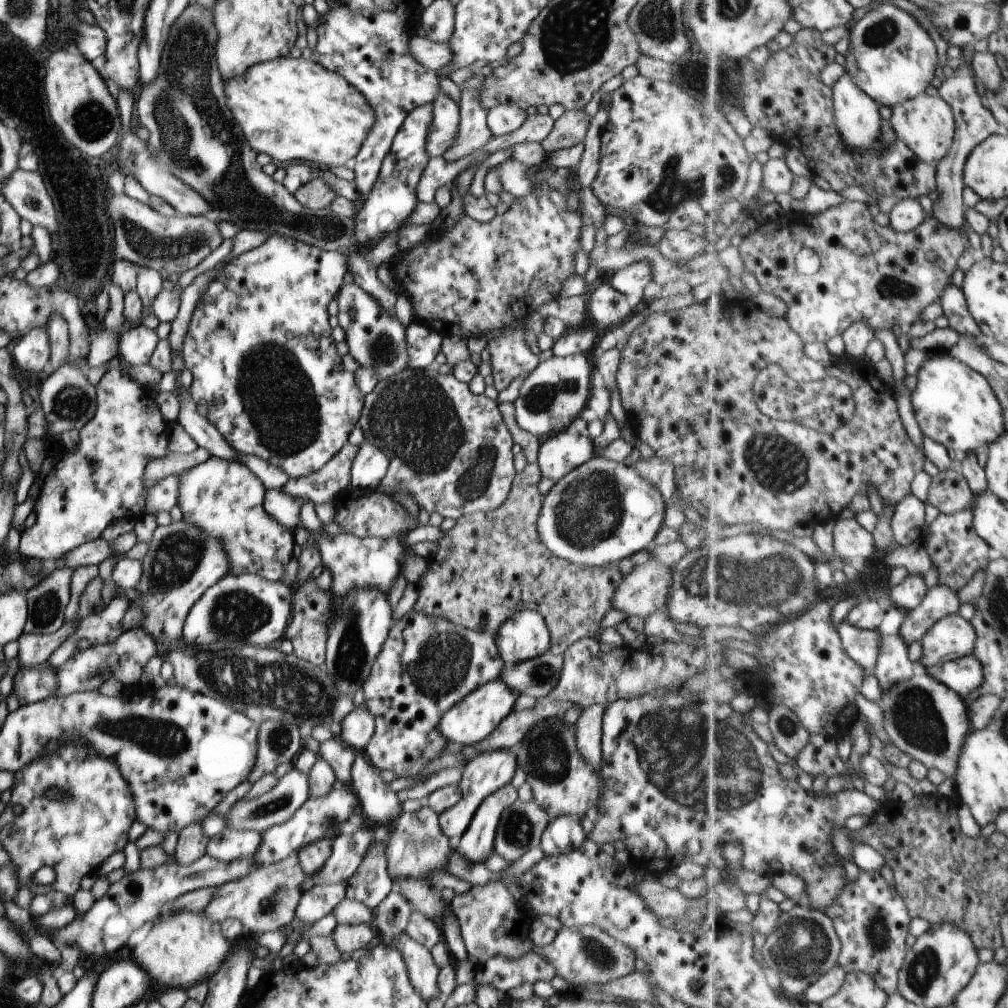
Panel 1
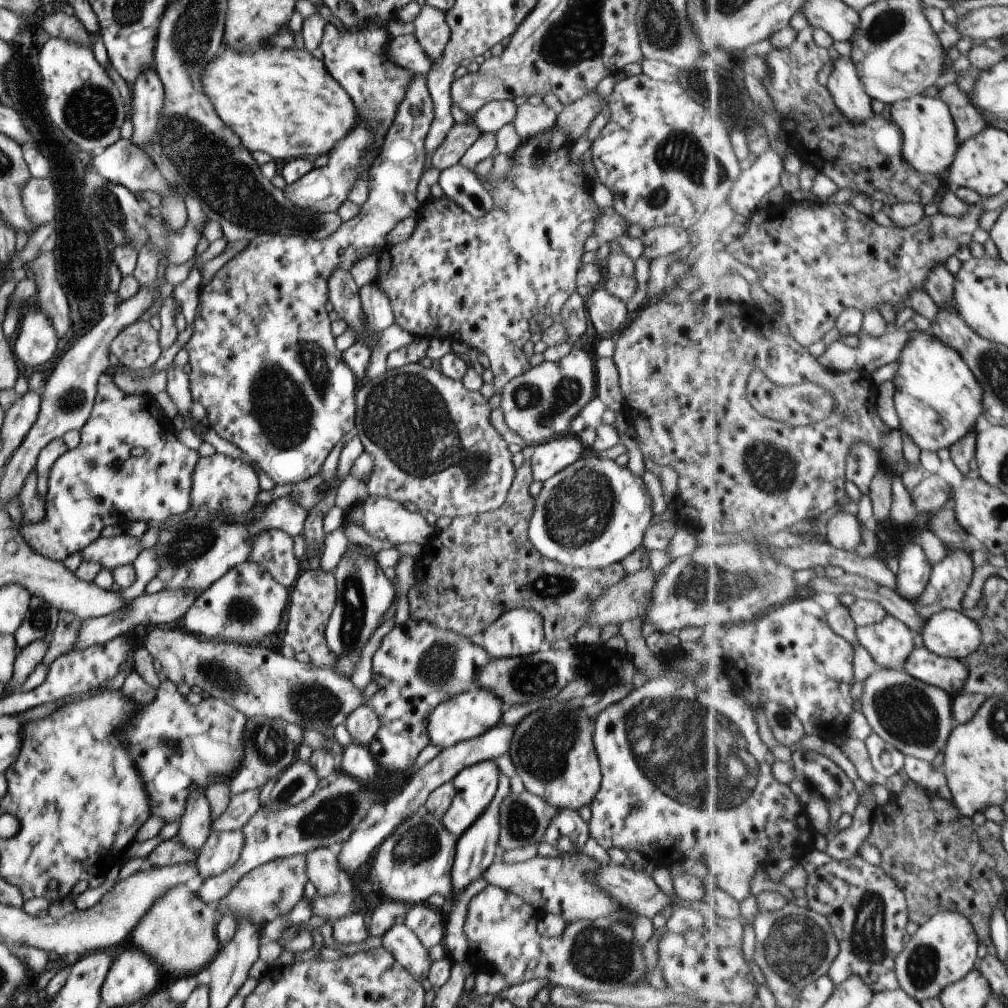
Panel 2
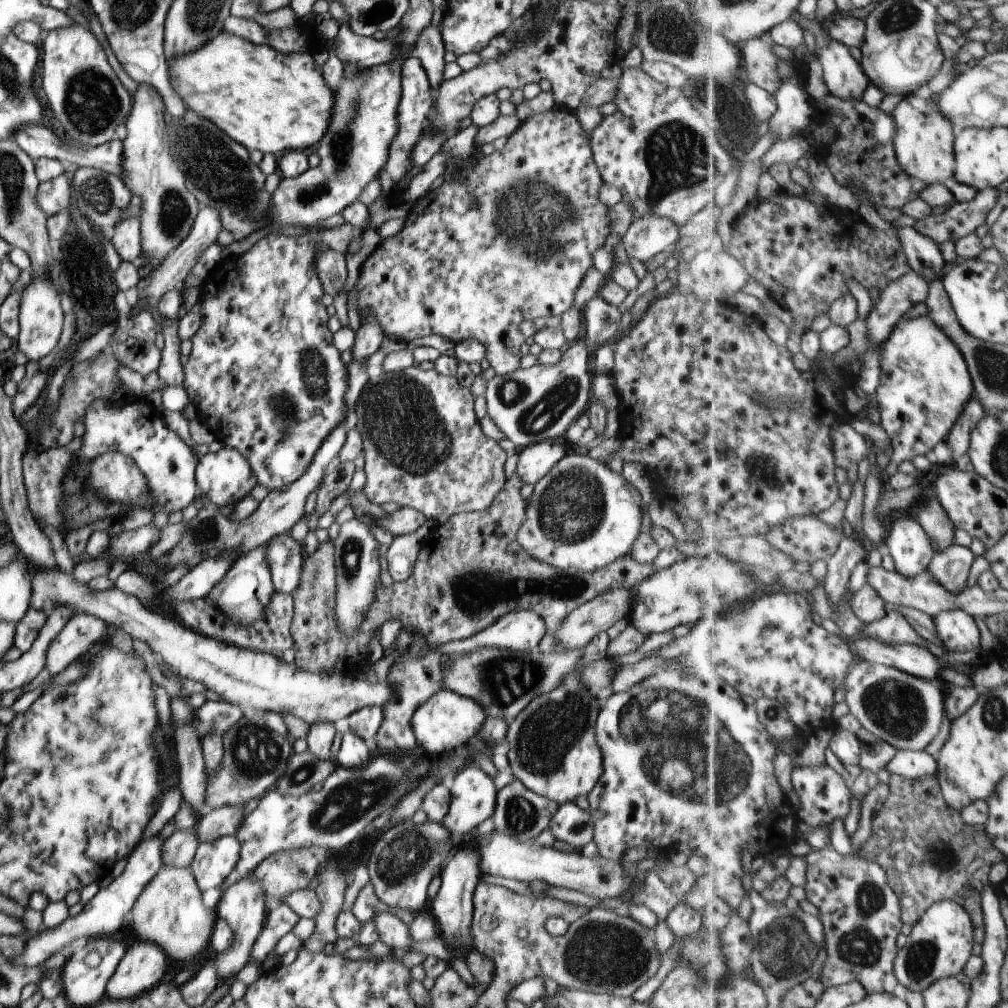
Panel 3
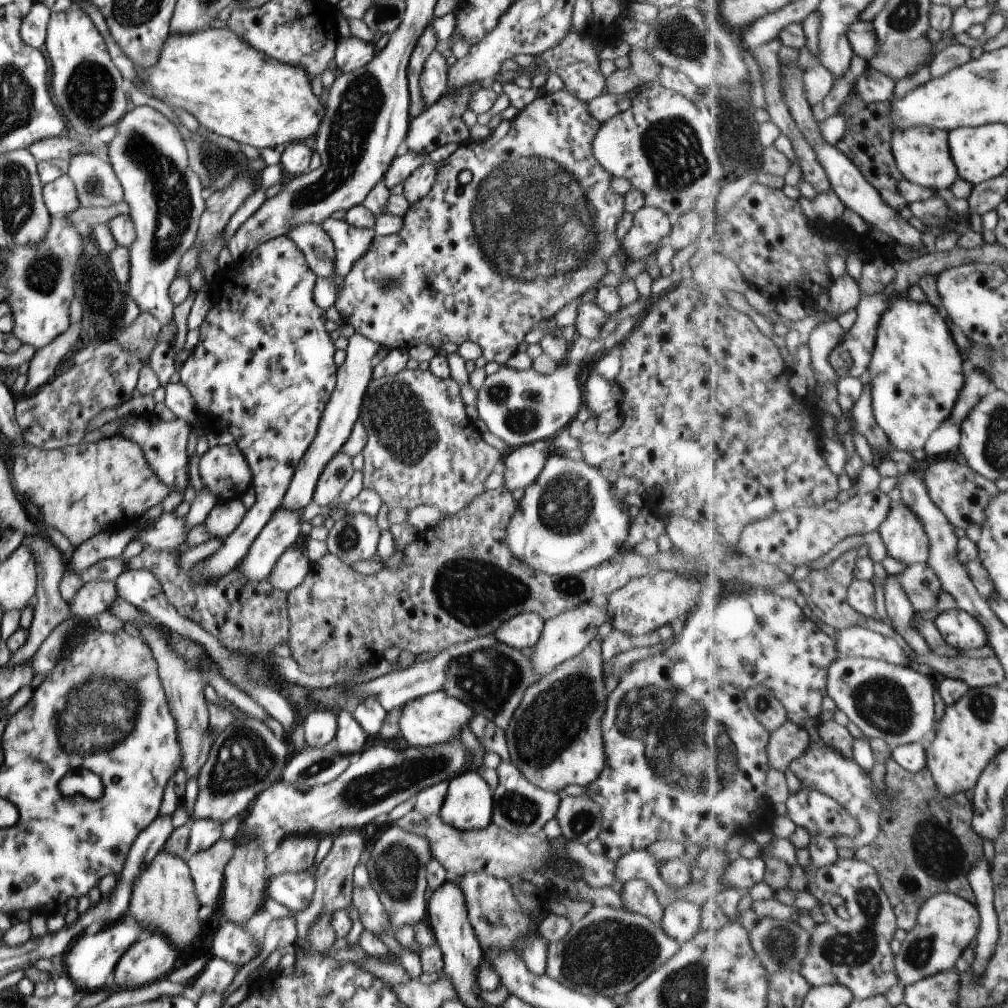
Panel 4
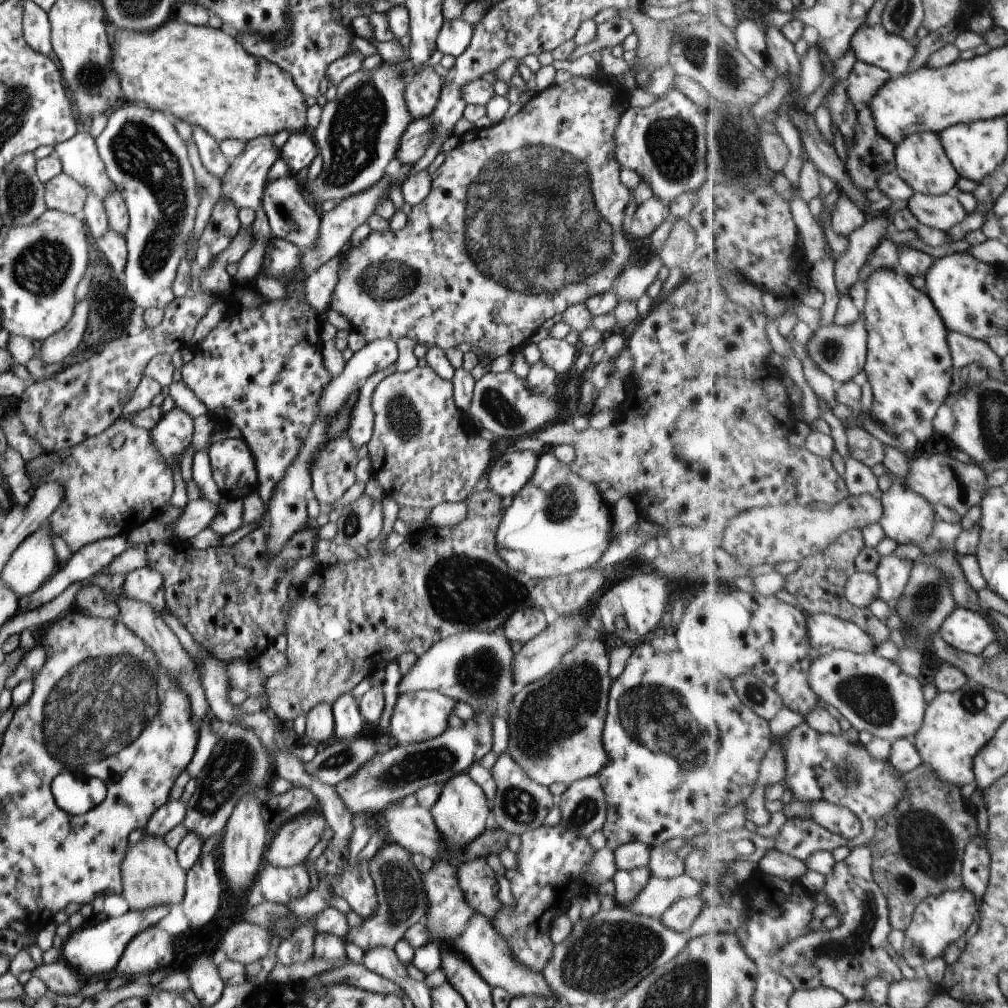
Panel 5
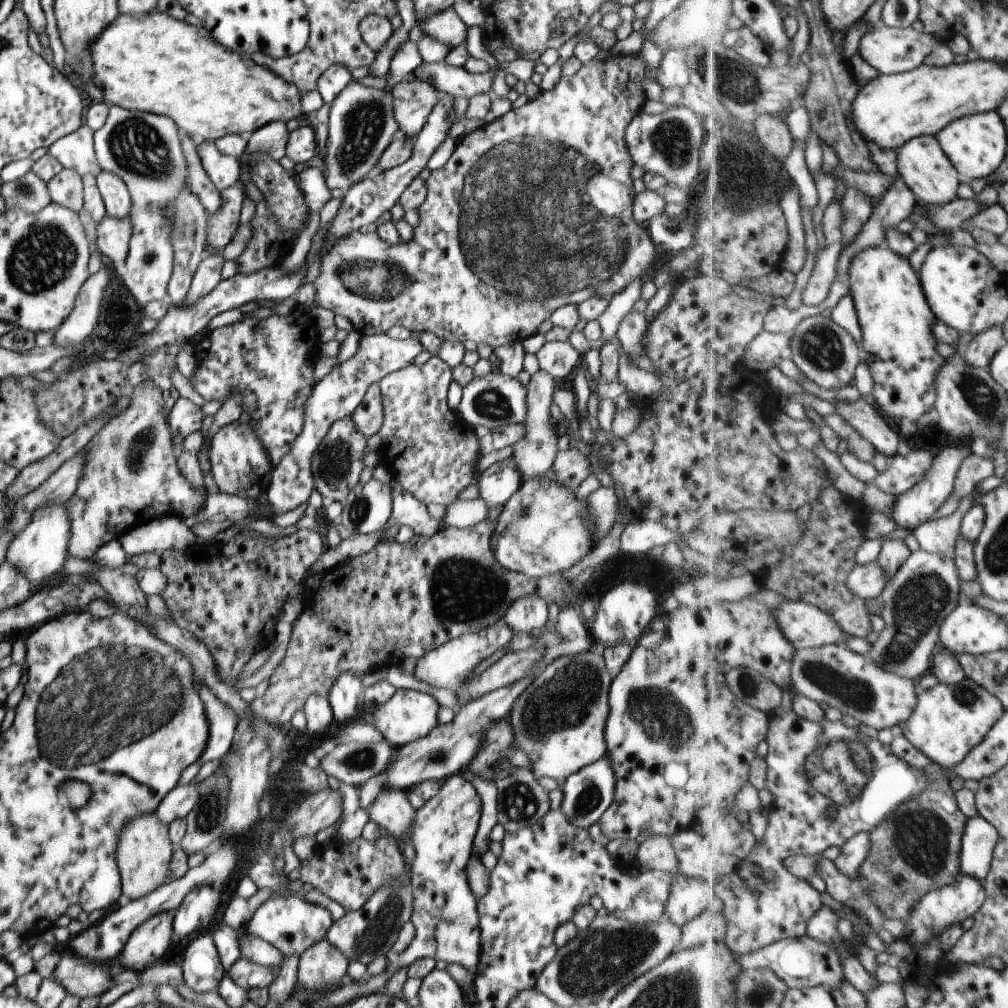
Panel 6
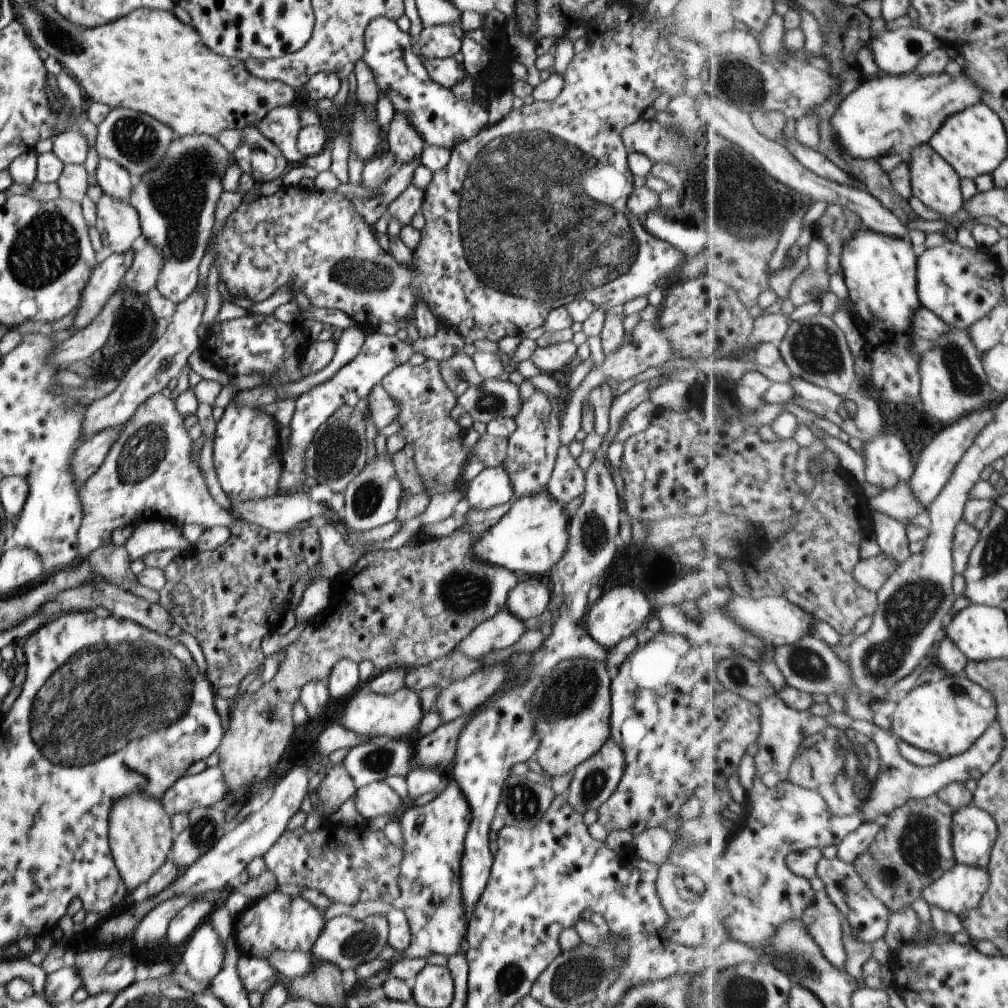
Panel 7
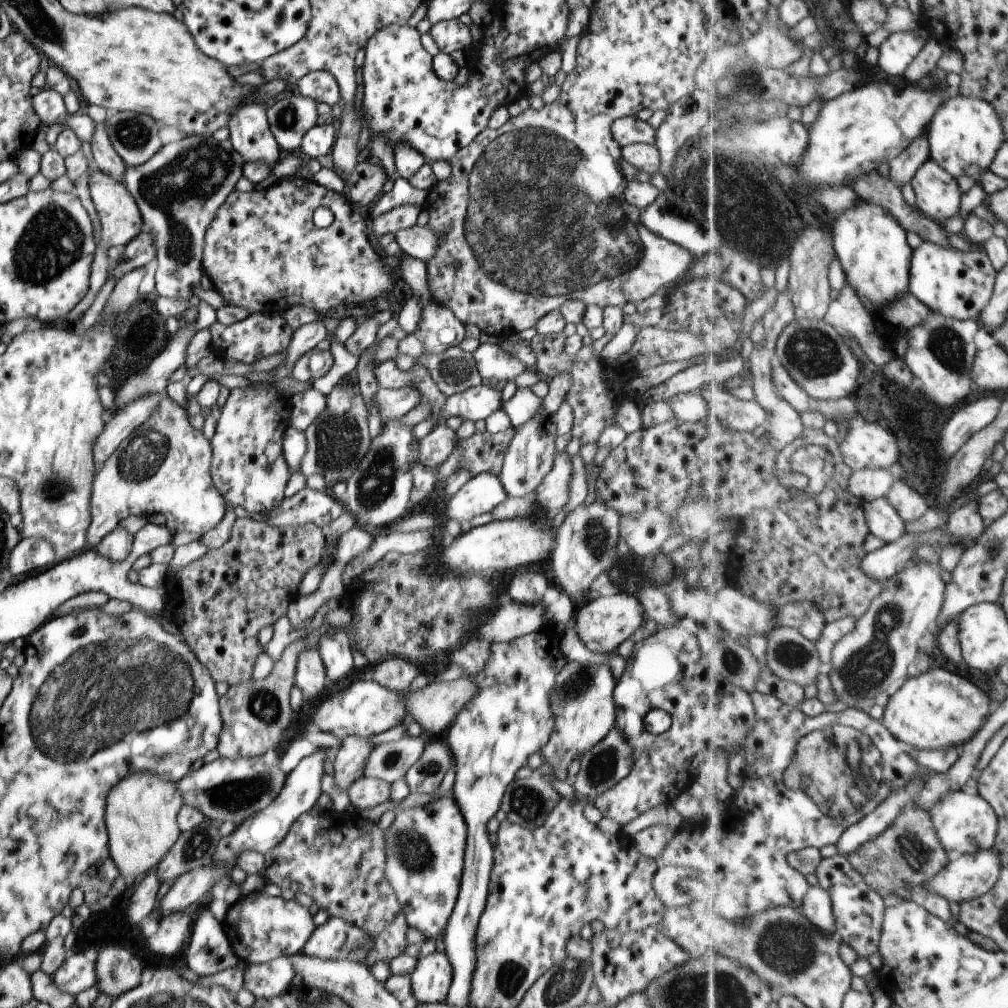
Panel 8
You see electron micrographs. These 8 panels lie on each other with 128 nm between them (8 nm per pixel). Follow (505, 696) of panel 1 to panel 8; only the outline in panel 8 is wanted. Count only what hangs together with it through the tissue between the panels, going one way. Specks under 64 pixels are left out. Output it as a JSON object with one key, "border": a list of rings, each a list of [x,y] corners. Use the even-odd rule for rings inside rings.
{"border":[[[351,680],[347,686],[337,688],[335,692],[323,696],[323,700],[311,712],[311,722],[321,730],[333,734],[339,742],[345,737],[356,736],[367,739],[369,736],[385,732],[400,724],[407,714],[407,706],[403,704],[401,692],[393,692],[379,686],[372,680]]]}

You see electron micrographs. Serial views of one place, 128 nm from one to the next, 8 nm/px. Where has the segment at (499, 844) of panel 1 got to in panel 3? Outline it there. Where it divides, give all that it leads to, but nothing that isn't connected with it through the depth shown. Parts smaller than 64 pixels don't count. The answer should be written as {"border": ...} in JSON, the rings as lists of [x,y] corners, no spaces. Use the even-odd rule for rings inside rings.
{"border":[[[514,778],[513,782],[508,782],[503,788],[496,791],[494,807],[491,820],[495,832],[507,834],[518,841],[524,841],[535,839],[542,830],[546,829],[558,804],[538,794],[533,794],[531,790],[527,790],[519,780]]]}

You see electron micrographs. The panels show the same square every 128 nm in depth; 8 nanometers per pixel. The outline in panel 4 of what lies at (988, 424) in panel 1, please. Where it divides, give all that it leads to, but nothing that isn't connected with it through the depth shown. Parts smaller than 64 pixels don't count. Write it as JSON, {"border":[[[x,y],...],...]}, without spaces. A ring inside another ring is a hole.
{"border":[[[897,296],[891,300],[891,306],[881,318],[877,331],[877,344],[869,365],[873,410],[879,426],[887,433],[891,445],[897,450],[913,452],[926,448],[931,434],[939,430],[947,418],[951,418],[959,397],[966,385],[966,372],[963,368],[962,350],[955,342],[946,316],[927,302],[913,302],[908,296]]]}

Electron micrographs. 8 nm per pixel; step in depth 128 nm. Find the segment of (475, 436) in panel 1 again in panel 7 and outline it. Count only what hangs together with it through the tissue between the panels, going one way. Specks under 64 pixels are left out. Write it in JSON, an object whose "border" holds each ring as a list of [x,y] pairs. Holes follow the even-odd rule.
{"border":[[[425,359],[422,364],[417,366],[411,366],[408,363],[401,364],[401,366],[396,366],[391,372],[385,374],[380,385],[397,404],[397,414],[395,414],[393,422],[399,426],[399,432],[395,432],[395,434],[402,437],[405,444],[411,446],[411,450],[413,450],[415,474],[419,476],[419,482],[423,482],[423,494],[427,494],[427,498],[431,498],[435,494],[455,490],[464,466],[471,457],[469,451],[462,447],[466,430],[449,416],[449,411],[456,405],[456,398],[447,388],[447,384],[443,382],[441,374],[439,374],[438,362],[435,359]]]}

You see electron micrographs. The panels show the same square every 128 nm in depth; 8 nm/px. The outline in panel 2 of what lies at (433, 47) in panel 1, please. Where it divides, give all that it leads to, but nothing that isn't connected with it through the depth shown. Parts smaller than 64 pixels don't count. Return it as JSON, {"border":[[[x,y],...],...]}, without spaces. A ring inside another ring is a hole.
{"border":[[[413,34],[391,37],[387,44],[387,56],[399,68],[417,74],[425,75],[431,66],[431,60],[425,56],[423,48],[417,44]]]}

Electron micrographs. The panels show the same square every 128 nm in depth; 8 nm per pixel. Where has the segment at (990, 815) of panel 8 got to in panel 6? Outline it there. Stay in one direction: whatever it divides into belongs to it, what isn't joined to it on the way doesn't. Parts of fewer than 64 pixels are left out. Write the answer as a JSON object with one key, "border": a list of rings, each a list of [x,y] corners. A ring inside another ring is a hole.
{"border":[[[981,814],[970,818],[961,843],[960,867],[963,876],[984,882],[989,874],[999,840],[997,828]]]}

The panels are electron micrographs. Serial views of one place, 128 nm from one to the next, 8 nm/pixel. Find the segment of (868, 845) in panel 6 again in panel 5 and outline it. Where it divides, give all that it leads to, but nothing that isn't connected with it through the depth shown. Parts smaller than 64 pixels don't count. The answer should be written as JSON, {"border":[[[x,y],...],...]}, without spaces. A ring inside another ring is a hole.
{"border":[[[858,846],[851,849],[850,855],[838,862],[830,874],[825,878],[826,884],[823,892],[833,908],[834,915],[840,924],[832,930],[821,928],[821,930],[811,931],[809,934],[797,938],[797,940],[787,943],[779,952],[772,954],[770,967],[780,969],[786,978],[794,983],[796,990],[816,989],[819,987],[829,987],[839,990],[848,1001],[861,1001],[867,998],[867,982],[876,978],[884,978],[893,984],[902,981],[903,974],[901,968],[897,966],[894,958],[889,956],[887,946],[889,943],[889,932],[894,929],[891,924],[891,912],[889,898],[883,892],[882,887],[874,878],[874,855],[869,846]]]}

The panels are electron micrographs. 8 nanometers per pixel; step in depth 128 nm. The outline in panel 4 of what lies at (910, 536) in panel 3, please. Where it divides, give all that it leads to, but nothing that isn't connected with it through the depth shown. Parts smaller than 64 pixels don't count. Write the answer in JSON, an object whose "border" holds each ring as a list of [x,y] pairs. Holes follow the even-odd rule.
{"border":[[[895,504],[880,528],[889,549],[889,556],[906,568],[927,563],[930,557],[930,538],[919,516],[905,504]]]}

